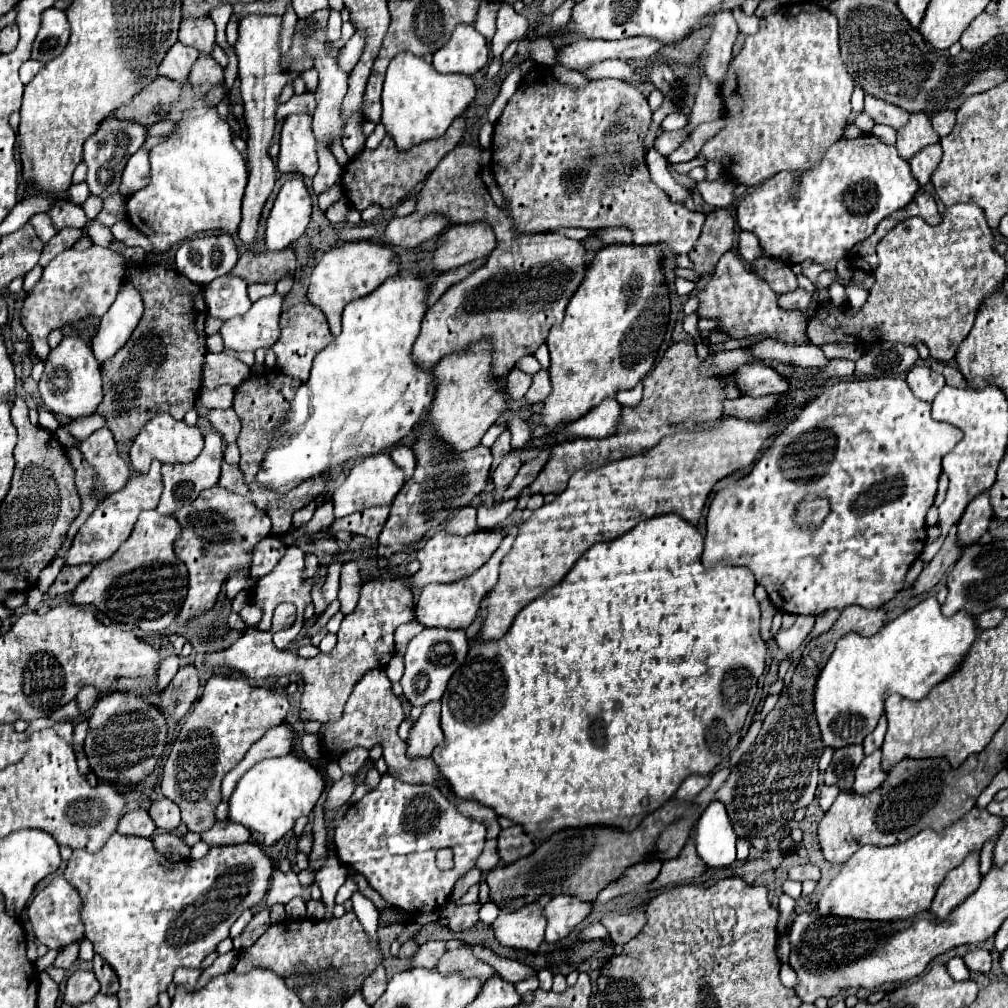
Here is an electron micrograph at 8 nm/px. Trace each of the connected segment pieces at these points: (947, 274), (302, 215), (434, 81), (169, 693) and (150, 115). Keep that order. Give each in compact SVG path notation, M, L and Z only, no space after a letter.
M953 204L947 206L943 218L937 226L929 226L923 218L907 218L899 222L893 230L885 234L877 244L879 266L873 270L875 284L869 290L867 302L859 312L851 312L847 306L847 314L843 306L835 306L833 302L825 302L813 310L807 324L807 336L813 344L855 344L867 346L877 340L893 340L915 346L923 342L935 360L947 362L955 356L961 340L969 334L975 314L983 302L983 298L993 292L1005 280L1005 260L995 252L995 234L989 228L985 214L975 204Z
M291 178L281 186L267 218L267 250L283 250L305 232L311 216L311 204L311 196L301 178Z
M399 52L387 68L381 94L381 124L385 126L387 134L395 138L395 146L399 150L407 150L423 140L445 134L453 118L467 110L475 94L477 88L471 76L441 74L423 58L417 58L411 52Z
M183 666L169 686L159 694L159 710L165 714L167 722L173 724L183 718L183 714L193 706L199 696L199 674L195 666Z
M157 76L145 90L137 92L133 100L115 110L119 120L135 120L143 126L151 126L161 118L161 112L169 108L171 102L179 98L179 82L173 82L165 76Z

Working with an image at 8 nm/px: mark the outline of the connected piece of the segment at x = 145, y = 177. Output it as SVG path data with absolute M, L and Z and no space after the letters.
M137 150L129 158L129 162L121 174L119 192L123 196L129 196L135 190L141 190L143 186L147 186L147 182L149 182L149 156L147 156L147 150Z

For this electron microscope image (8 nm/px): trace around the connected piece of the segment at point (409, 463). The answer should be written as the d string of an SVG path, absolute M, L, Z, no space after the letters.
M405 446L395 448L393 454L391 454L391 458L393 458L393 462L403 470L405 480L413 476L413 470L415 470L415 456L413 456L413 452L411 452L409 448L405 448Z

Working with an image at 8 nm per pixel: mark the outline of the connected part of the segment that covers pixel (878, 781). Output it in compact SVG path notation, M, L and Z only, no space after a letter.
M875 750L873 754L865 756L861 766L857 768L853 790L857 794L867 794L879 788L885 778L887 778L887 772L881 768L881 750Z

